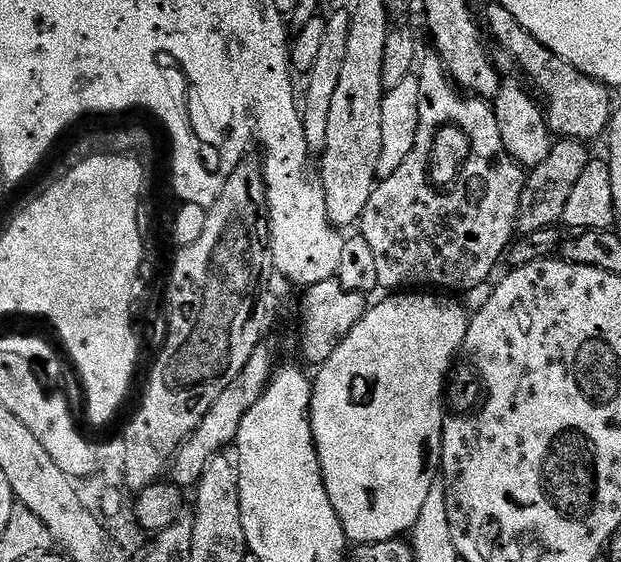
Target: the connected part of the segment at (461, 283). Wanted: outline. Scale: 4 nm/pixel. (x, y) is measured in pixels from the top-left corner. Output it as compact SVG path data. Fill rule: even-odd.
M427 51L421 54L416 76L420 87L420 127L416 131L416 143L412 143L412 151L408 151L404 163L400 163L392 175L381 178L375 184L372 199L368 199L368 207L364 207L362 212L360 236L368 239L372 246L379 290L406 291L411 287L433 287L438 291L478 289L493 275L498 260L501 262L505 258L506 250L515 240L521 193L525 189L527 174L505 150L493 104L487 98L459 89L442 66L437 53ZM453 125L466 133L470 140L470 154L457 181L443 191L430 180L430 152L438 130Z

